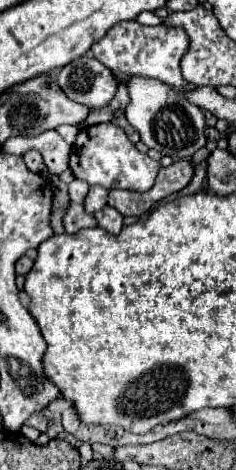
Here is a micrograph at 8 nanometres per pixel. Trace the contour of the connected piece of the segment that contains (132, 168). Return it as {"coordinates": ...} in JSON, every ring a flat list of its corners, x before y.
{"coordinates":[[96,124,82,134,78,134,72,156,70,156,70,170,76,178,86,180,88,184,98,184,108,190,112,188,124,188,134,192,146,192,150,186,154,186,154,178,158,176,160,162,152,160,148,154,142,154,136,150,136,146,130,142,128,134,114,126,114,124]]}

